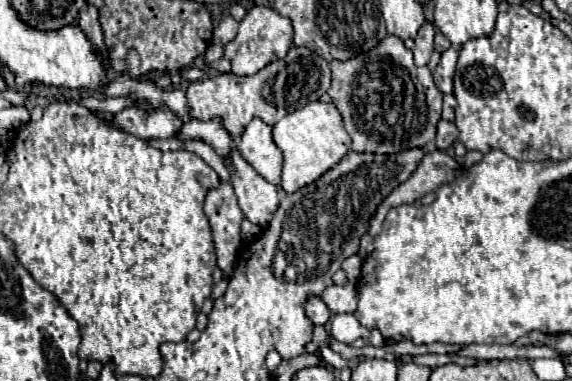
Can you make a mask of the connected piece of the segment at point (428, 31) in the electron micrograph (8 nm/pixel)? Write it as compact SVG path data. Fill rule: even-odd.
M426 21L420 27L414 43L416 43L416 47L414 47L414 63L418 67L428 65L428 61L432 57L432 51L434 51L434 25Z

